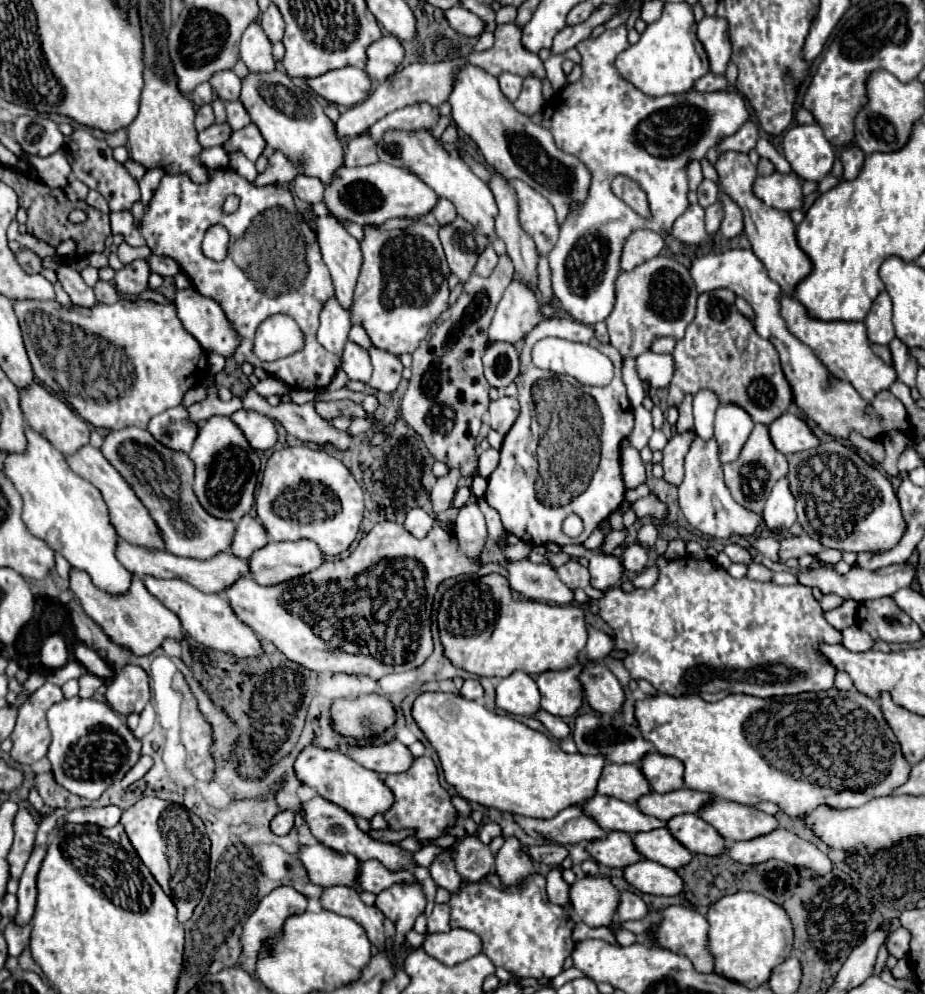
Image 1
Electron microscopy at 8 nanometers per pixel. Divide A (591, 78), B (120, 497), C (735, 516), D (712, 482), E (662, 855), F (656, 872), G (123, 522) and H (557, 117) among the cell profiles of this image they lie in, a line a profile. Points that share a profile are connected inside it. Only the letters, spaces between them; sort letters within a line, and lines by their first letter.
A H
B G
C D
E
F

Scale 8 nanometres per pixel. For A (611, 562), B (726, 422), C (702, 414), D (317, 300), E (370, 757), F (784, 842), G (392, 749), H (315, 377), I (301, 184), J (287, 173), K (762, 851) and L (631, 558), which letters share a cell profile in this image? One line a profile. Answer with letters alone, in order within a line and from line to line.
A
B
C
D H
E G
F K
I
J
L

